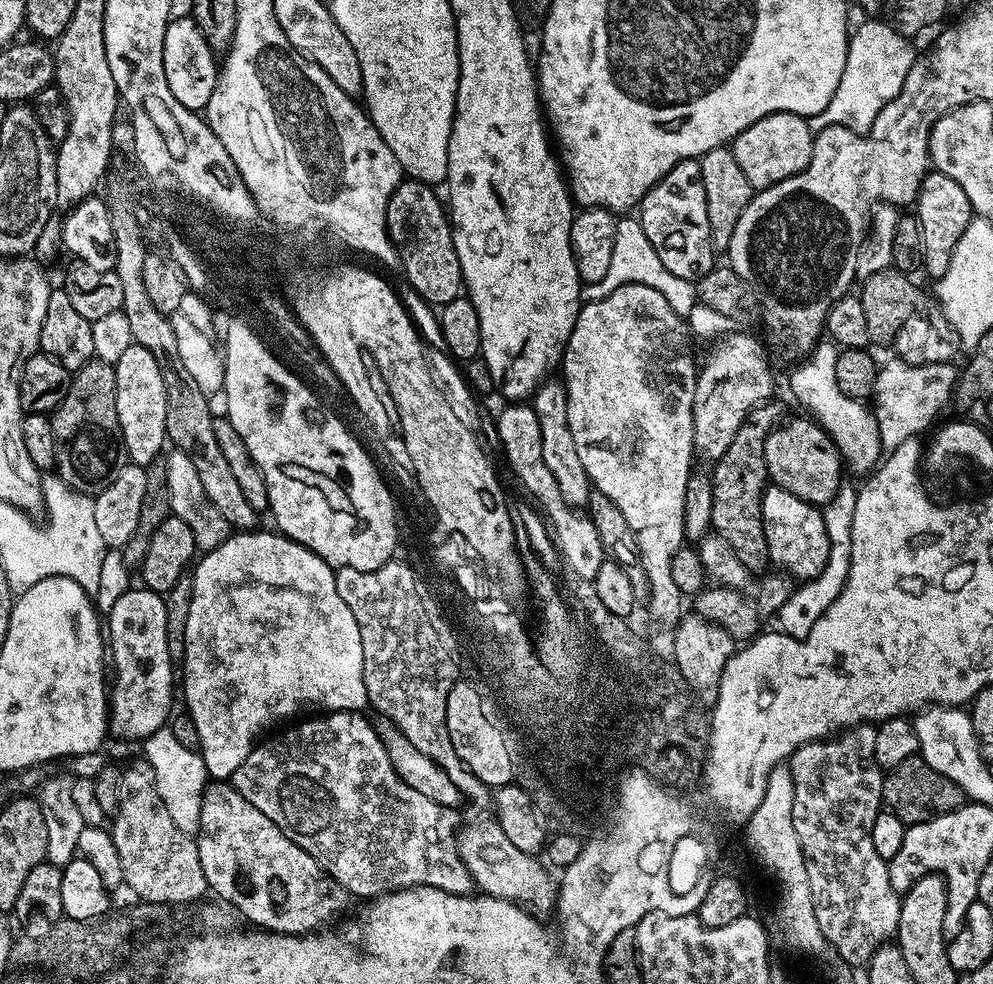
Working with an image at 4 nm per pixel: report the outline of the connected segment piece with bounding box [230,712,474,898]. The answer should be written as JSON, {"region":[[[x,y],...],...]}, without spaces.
{"region":[[[328,712],[326,718],[328,720],[314,725],[313,728],[308,724],[300,724],[297,728],[292,728],[289,732],[274,737],[273,740],[265,739],[263,742],[257,743],[246,758],[246,762],[242,762],[242,766],[238,766],[238,770],[230,778],[232,787],[238,790],[238,794],[242,794],[242,798],[246,798],[246,802],[250,802],[250,806],[262,810],[262,814],[266,814],[266,818],[270,818],[270,822],[274,822],[274,826],[278,826],[278,830],[282,830],[282,834],[286,834],[286,838],[290,838],[295,844],[302,846],[302,850],[306,850],[306,854],[310,854],[310,858],[314,858],[314,862],[318,862],[318,866],[322,866],[322,870],[326,870],[336,879],[336,883],[341,884],[353,897],[375,898],[384,896],[388,892],[397,892],[399,888],[417,888],[418,886],[430,886],[455,896],[471,893],[474,888],[472,876],[466,870],[456,849],[458,824],[452,821],[453,813],[447,808],[438,806],[438,802],[430,802],[430,798],[418,798],[418,795],[414,796],[416,812],[408,812],[408,806],[398,806],[398,808],[394,808],[394,812],[382,812],[382,800],[376,800],[374,794],[372,794],[372,798],[360,798],[360,794],[370,794],[370,792],[362,792],[364,788],[360,788],[362,774],[364,774],[362,753],[370,746],[370,738],[368,738],[370,730],[366,730],[366,738],[362,738],[362,720],[355,712]]]}

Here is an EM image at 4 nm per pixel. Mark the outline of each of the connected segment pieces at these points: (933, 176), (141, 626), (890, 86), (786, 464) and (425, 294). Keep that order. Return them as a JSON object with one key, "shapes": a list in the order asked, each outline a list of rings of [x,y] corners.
{"shapes":[[[[932,170],[924,177],[914,205],[914,215],[920,223],[925,247],[923,271],[928,271],[931,279],[938,281],[944,277],[946,270],[950,270],[954,246],[958,246],[958,238],[962,238],[966,226],[974,218],[970,198],[966,198],[962,186],[958,186],[954,178],[946,178],[946,174]]],[[[143,586],[124,592],[112,604],[106,620],[106,640],[112,643],[112,664],[116,667],[116,681],[110,684],[110,703],[108,705],[108,727],[111,735],[120,740],[143,742],[155,736],[159,728],[165,727],[173,715],[172,708],[172,669],[166,644],[166,606],[164,596]]],[[[864,18],[860,25],[851,29],[848,37],[848,51],[844,53],[842,82],[836,84],[834,98],[817,116],[807,117],[813,133],[821,132],[830,126],[846,126],[861,134],[871,129],[874,118],[902,90],[906,74],[916,61],[917,49],[912,49],[913,41],[903,32],[896,31],[891,23],[883,24],[880,18]]],[[[785,419],[776,425],[766,438],[764,457],[769,481],[782,490],[790,490],[794,498],[802,498],[808,504],[825,506],[840,490],[842,457],[835,442],[815,419]]],[[[401,179],[388,203],[386,226],[399,263],[404,263],[407,287],[416,291],[428,305],[443,306],[462,294],[464,275],[454,250],[449,213],[436,192],[433,185],[423,184],[421,180]]]]}

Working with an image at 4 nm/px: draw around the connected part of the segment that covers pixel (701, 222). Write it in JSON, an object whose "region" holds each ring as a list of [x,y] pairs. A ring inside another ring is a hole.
{"region":[[[699,159],[680,160],[640,199],[638,219],[650,246],[658,250],[666,270],[693,282],[710,274],[714,249],[710,238],[710,218],[706,214],[706,186],[702,186]]]}

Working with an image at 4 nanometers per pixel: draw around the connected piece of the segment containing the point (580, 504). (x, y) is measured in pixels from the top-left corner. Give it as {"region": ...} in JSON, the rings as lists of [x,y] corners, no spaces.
{"region":[[[545,379],[531,397],[532,408],[538,414],[538,430],[542,430],[542,458],[550,474],[558,481],[558,490],[571,508],[583,509],[587,505],[593,486],[592,480],[582,467],[578,458],[578,449],[574,446],[574,434],[570,434],[570,418],[566,418],[566,390],[563,379]]]}

